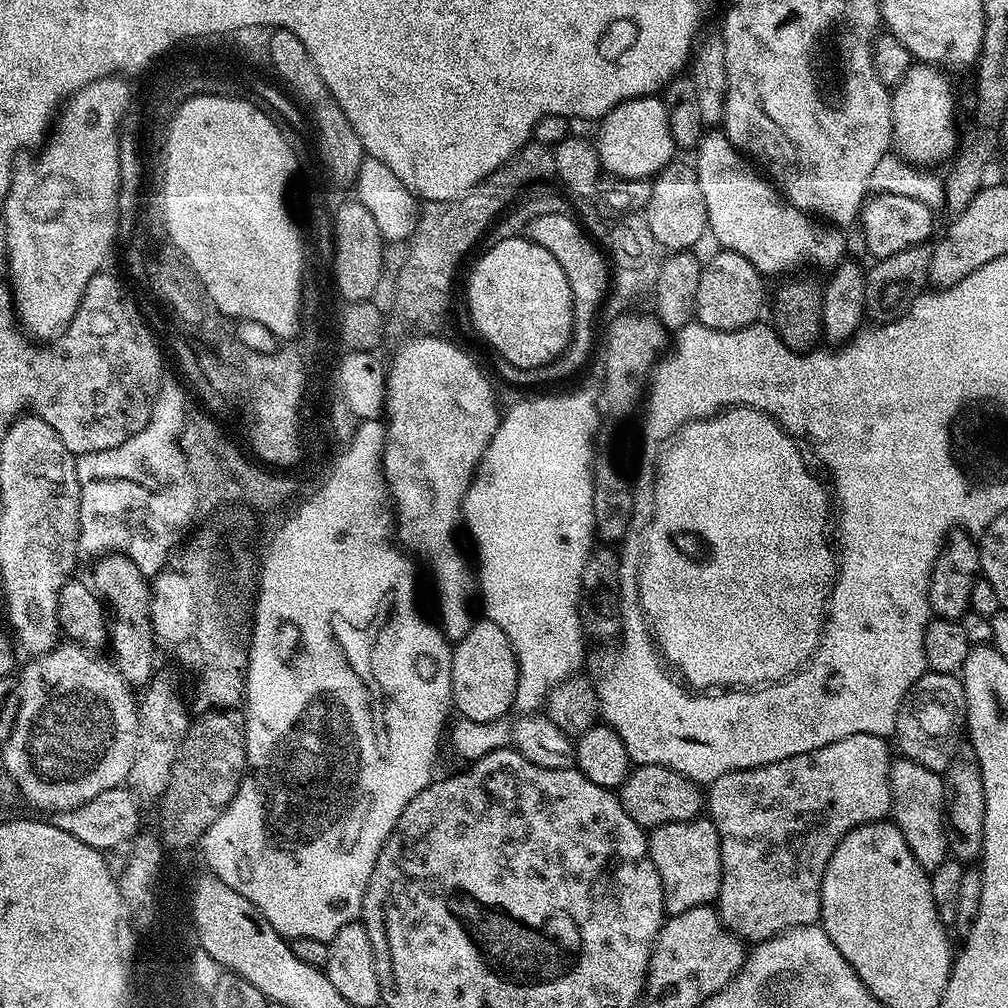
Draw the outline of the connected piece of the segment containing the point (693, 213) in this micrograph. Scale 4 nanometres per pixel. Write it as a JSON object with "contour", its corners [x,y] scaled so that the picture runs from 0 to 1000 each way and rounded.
{"contour":[[[668,161],[647,179],[645,200],[637,211],[640,220],[645,224],[652,243],[661,248],[687,248],[702,230],[702,213],[700,196],[696,196],[696,185],[692,173],[686,162]]]}

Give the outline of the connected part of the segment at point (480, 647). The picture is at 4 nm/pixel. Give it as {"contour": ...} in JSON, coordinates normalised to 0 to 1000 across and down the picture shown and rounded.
{"contour":[[[483,613],[473,614],[462,625],[458,634],[451,636],[448,643],[448,701],[461,710],[468,720],[488,720],[505,705],[509,705],[512,697],[512,682],[514,681],[514,656],[506,641],[506,633],[490,621]]]}

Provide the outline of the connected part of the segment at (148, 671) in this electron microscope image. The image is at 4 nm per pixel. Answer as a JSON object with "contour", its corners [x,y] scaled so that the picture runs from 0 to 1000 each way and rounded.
{"contour":[[[108,550],[100,552],[94,557],[95,564],[91,567],[91,575],[89,579],[97,588],[100,596],[105,600],[106,610],[109,612],[107,620],[107,633],[109,636],[110,654],[113,656],[115,664],[121,669],[121,673],[132,684],[139,685],[150,676],[153,670],[155,659],[155,643],[157,644],[157,636],[151,627],[150,621],[150,586],[148,572],[141,569],[141,565],[137,565],[137,562],[133,562],[133,558],[129,558],[129,554],[124,552],[116,552]]]}

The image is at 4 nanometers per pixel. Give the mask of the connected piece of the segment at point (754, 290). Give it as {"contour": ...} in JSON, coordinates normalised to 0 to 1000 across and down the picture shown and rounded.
{"contour":[[[710,248],[701,259],[697,259],[695,276],[692,277],[689,316],[704,323],[704,327],[727,329],[742,325],[755,316],[754,309],[759,309],[759,275],[736,252],[721,248]]]}

